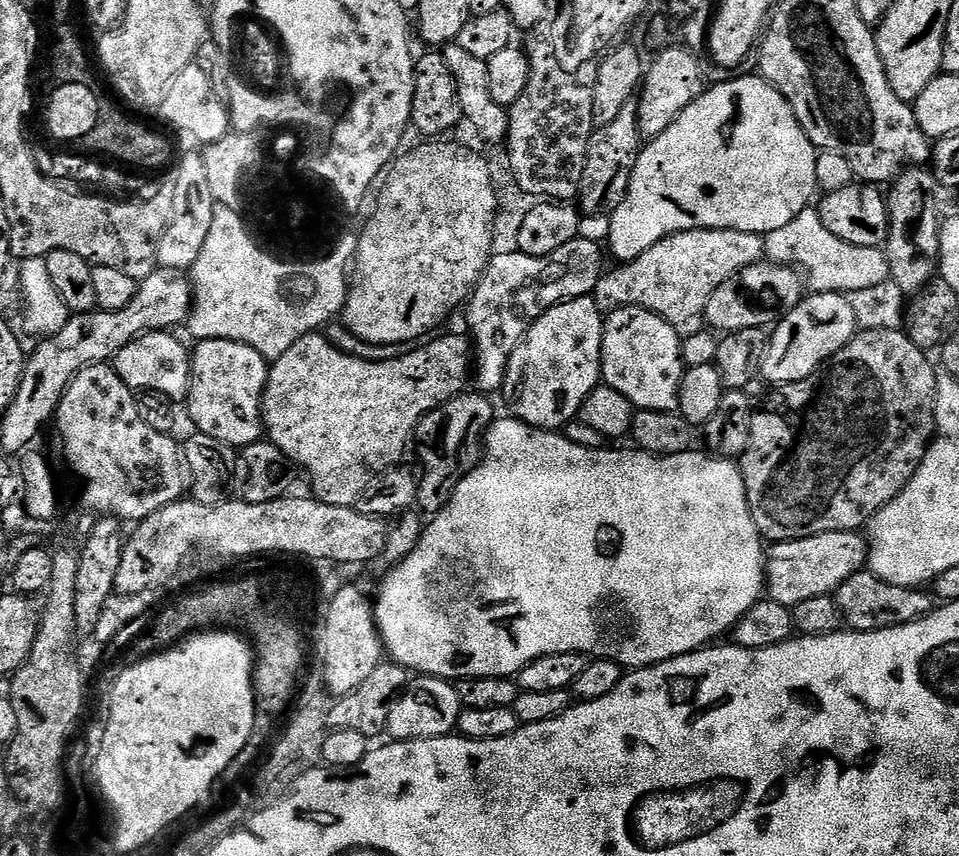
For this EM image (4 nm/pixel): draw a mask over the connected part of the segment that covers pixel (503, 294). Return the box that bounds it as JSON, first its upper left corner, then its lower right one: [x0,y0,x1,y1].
[466,236,606,394]

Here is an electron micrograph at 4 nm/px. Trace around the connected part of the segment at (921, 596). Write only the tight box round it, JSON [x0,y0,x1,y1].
[834,570,934,632]

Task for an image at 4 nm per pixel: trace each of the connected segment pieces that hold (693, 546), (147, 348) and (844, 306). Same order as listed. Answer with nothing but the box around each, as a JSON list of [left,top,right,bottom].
[[374,418,766,682],[114,331,192,402],[760,292,857,386]]

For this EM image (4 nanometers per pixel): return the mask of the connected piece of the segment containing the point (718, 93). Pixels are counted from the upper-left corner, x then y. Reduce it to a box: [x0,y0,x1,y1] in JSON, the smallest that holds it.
[606,74,818,262]

